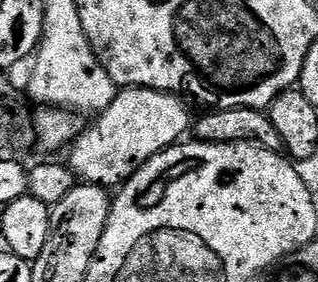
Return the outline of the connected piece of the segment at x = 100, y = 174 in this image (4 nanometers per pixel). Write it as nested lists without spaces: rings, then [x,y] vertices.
[[[139,86],[119,89],[112,105],[101,111],[69,147],[70,169],[83,183],[121,187],[149,158],[187,137],[192,117],[185,104],[179,95],[166,94],[163,90]]]

